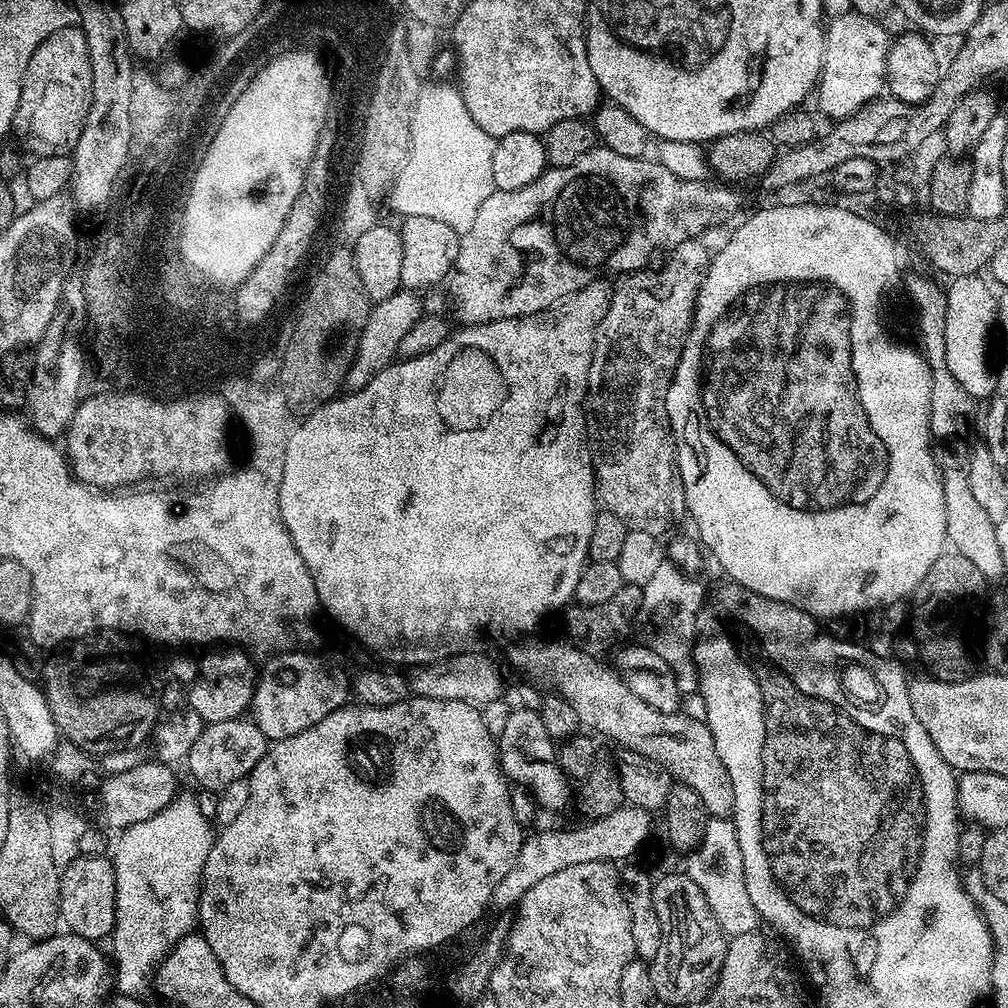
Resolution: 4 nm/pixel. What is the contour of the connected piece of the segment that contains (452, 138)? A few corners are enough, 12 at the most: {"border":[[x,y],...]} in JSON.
{"border":[[446,86],[420,132],[397,217],[468,232],[496,187],[496,140]]}

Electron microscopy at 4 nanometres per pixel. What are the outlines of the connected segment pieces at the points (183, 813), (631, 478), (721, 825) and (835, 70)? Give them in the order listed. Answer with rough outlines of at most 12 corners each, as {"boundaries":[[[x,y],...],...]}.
{"boundaries":[[[177,797],[112,852],[114,988],[147,1001],[199,921],[214,830]],[[710,251],[615,285],[584,401],[603,511],[688,511],[666,394]],[[709,819],[687,858],[731,938],[757,931],[736,821]],[[827,21],[814,100],[839,122],[885,91],[890,35]]]}

